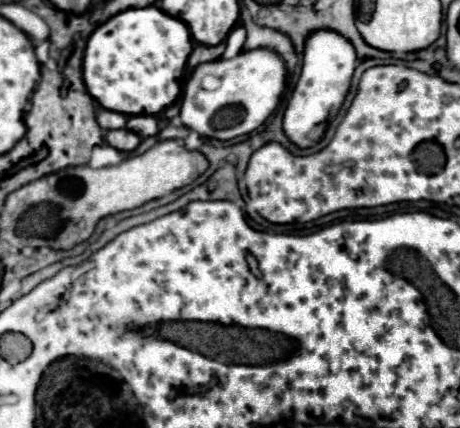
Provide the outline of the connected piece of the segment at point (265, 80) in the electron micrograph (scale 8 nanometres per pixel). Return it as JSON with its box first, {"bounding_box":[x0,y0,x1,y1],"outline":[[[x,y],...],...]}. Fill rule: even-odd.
{"bounding_box":[180,48,286,140],"outline":[[[254,48],[240,52],[230,60],[212,60],[200,64],[192,70],[182,98],[180,120],[186,128],[196,130],[202,136],[230,140],[256,130],[278,106],[286,84],[286,64],[278,52],[270,48]],[[206,74],[218,76],[220,86],[216,90],[206,90],[202,78]]]}

